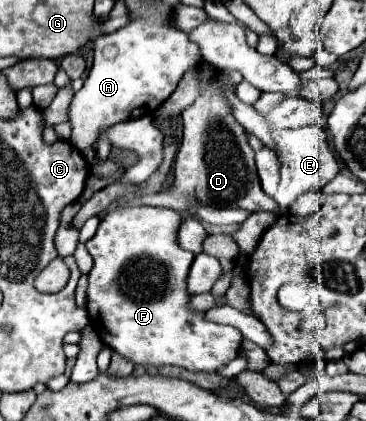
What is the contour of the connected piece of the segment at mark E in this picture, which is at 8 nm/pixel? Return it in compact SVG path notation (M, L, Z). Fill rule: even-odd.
M312 124L306 127L298 128L272 128L272 130L279 131L280 139L276 138L273 145L273 150L284 151L288 153L288 163L280 165L280 182L276 187L276 193L280 189L280 185L286 185L288 193L298 193L296 201L302 194L308 191L321 190L328 181L332 181L338 173L340 173L340 159L332 147L330 135L326 131L326 127L322 125ZM306 131L306 135L303 134Z

